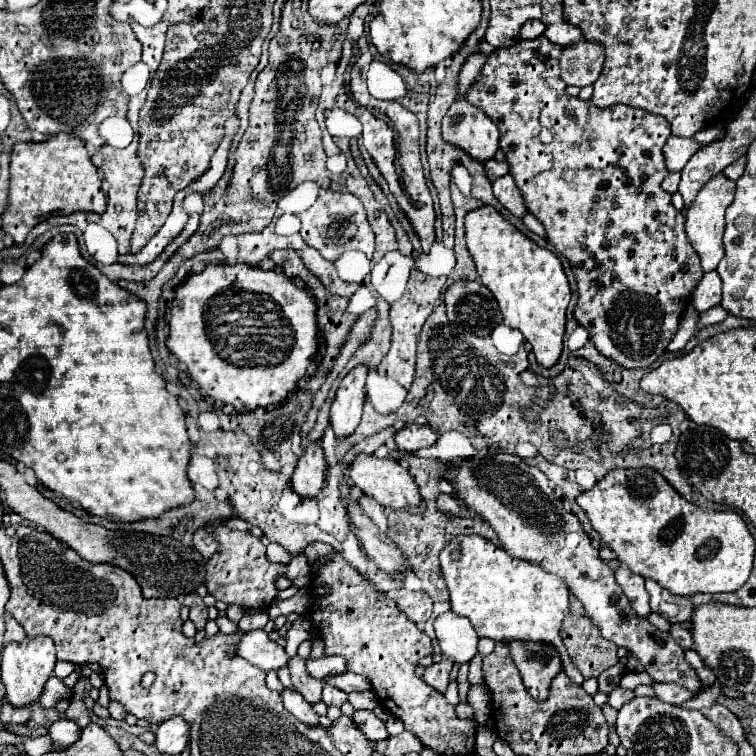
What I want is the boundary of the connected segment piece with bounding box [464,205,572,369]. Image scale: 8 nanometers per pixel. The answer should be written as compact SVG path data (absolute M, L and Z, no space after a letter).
M490 205L470 211L466 215L464 227L470 255L476 261L478 281L486 285L496 297L504 323L516 327L524 335L542 367L554 367L562 353L566 307L572 297L558 255L538 247Z

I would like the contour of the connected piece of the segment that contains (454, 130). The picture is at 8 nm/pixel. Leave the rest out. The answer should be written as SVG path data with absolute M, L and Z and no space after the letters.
M458 97L442 121L442 139L472 159L484 163L494 159L498 151L498 129L480 109L472 109L468 101Z

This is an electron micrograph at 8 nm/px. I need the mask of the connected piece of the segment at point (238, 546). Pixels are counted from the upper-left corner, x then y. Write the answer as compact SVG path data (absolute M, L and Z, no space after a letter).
M218 525L214 535L220 543L220 549L208 561L208 593L228 605L240 605L246 609L268 607L278 595L276 577L286 573L286 565L270 563L266 557L266 545L250 533L234 531L228 525Z

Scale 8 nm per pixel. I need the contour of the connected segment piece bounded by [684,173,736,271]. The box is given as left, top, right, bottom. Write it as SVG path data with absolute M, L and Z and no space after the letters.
M724 173L714 175L696 195L696 199L690 203L690 207L686 209L686 237L690 239L692 247L696 249L696 253L702 259L702 269L704 271L714 271L720 263L720 259L724 257L724 247L722 247L722 233L724 233L724 213L726 207L732 203L734 199L734 189L736 183L730 181Z

